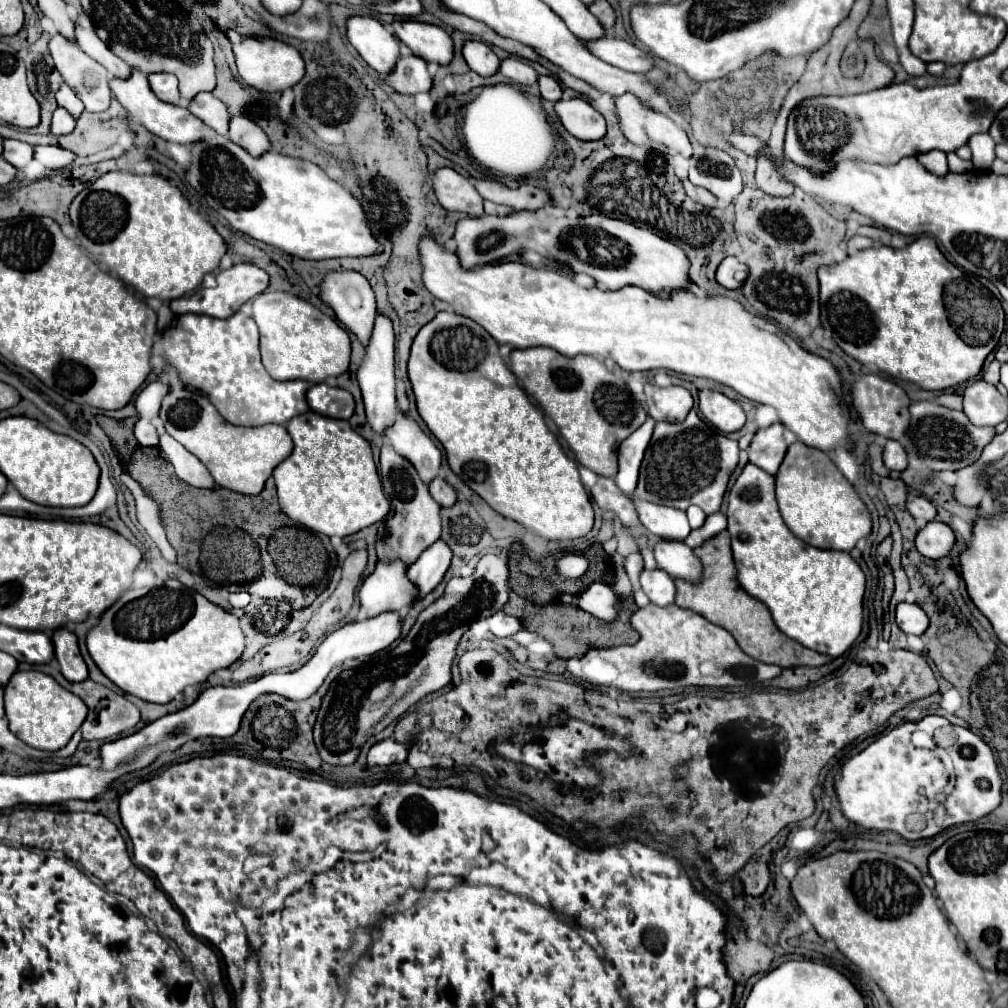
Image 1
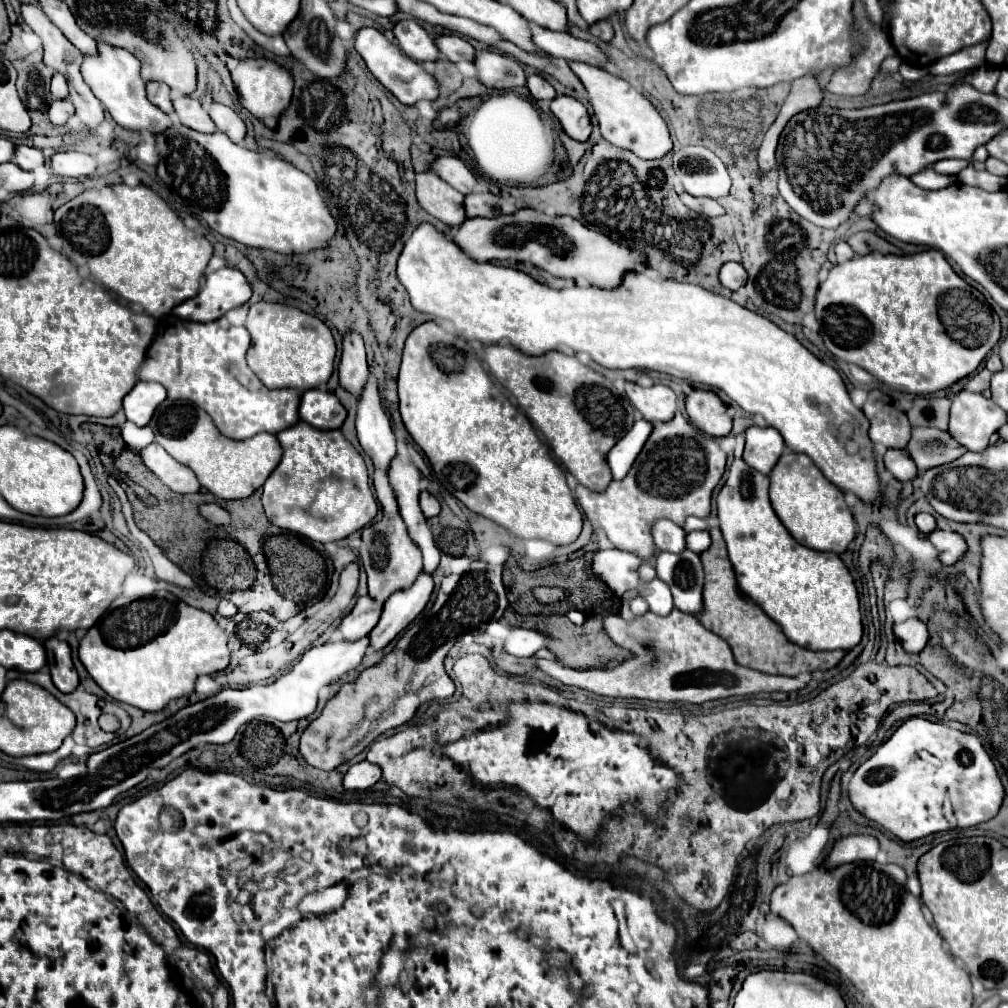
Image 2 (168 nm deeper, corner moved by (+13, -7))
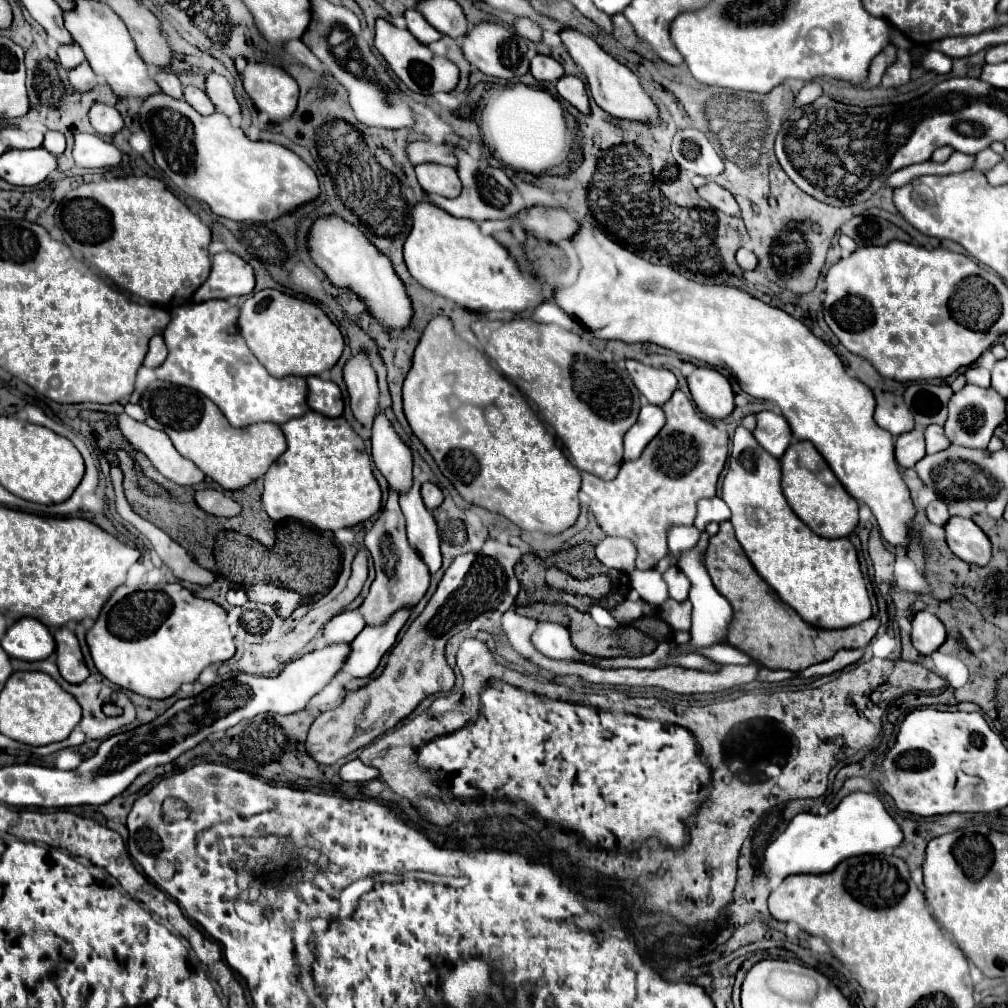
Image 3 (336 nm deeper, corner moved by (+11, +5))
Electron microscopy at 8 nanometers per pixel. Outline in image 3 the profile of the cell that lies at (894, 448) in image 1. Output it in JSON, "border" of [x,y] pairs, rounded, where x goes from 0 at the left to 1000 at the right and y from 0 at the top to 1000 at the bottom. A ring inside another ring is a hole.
{"border":[[[909,425],[889,435],[889,456],[895,464],[907,464],[917,450],[917,427]]]}

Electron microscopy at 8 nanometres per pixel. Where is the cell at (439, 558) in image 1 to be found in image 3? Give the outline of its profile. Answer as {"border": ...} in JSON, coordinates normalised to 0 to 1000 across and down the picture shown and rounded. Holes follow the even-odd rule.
{"border":[[[397,605],[389,611],[389,615],[385,619],[363,621],[353,631],[353,635],[347,639],[347,649],[345,649],[339,665],[345,667],[349,673],[367,671],[375,663],[379,651],[393,637],[393,631],[395,631],[397,623],[403,619],[405,611],[407,611],[405,605]]]}

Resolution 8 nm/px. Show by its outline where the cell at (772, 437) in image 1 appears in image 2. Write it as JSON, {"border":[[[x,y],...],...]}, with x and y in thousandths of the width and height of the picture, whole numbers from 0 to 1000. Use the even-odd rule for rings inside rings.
{"border":[[[746,423],[740,427],[738,458],[744,460],[744,464],[756,470],[764,470],[776,446],[778,446],[778,437],[770,425]]]}

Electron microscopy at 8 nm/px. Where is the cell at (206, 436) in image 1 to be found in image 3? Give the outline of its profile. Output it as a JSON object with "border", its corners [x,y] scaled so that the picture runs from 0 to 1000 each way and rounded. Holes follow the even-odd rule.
{"border":[[[149,379],[141,387],[139,403],[145,409],[147,423],[165,429],[181,452],[190,456],[206,474],[224,486],[238,486],[256,476],[264,470],[266,462],[284,448],[284,435],[276,421],[256,419],[244,425],[230,425],[206,393],[185,383]]]}

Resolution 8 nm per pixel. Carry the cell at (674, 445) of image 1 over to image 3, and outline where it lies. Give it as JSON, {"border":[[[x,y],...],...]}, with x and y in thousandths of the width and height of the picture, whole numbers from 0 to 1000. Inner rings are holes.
{"border":[[[671,387],[667,395],[657,403],[657,407],[661,409],[661,423],[657,425],[657,429],[641,442],[641,446],[637,448],[633,456],[619,458],[609,476],[601,478],[583,468],[577,470],[577,488],[585,492],[585,506],[591,518],[601,528],[601,532],[623,534],[631,542],[631,548],[633,548],[631,563],[633,565],[649,563],[653,556],[657,556],[663,550],[661,528],[667,522],[687,522],[688,520],[692,496],[710,492],[712,472],[722,454],[722,431],[712,427],[704,417],[696,415],[677,387]]]}

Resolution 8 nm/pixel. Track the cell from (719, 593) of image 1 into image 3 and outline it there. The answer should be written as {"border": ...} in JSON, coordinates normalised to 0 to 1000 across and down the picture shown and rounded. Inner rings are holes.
{"border":[[[716,518],[714,528],[704,534],[704,540],[698,548],[698,560],[710,585],[722,593],[728,603],[724,639],[762,665],[794,667],[796,663],[825,653],[835,643],[857,643],[873,621],[871,613],[861,613],[855,619],[833,625],[806,623],[806,619],[798,617],[788,603],[778,599],[774,591],[762,581],[762,577],[750,567],[742,552],[736,548],[734,538],[728,534],[728,524],[724,518]]]}

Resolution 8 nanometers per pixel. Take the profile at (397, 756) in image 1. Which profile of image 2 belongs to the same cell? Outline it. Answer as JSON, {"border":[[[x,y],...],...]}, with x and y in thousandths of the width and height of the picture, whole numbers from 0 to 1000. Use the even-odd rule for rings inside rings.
{"border":[[[359,754],[343,766],[341,782],[343,784],[363,784],[363,782],[371,780],[377,774],[377,770],[379,770],[379,764],[373,758]]]}

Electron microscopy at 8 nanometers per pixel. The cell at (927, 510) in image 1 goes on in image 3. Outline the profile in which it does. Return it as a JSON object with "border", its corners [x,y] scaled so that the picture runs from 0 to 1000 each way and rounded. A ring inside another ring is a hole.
{"border":[[[927,496],[925,500],[921,500],[919,510],[921,510],[921,516],[923,516],[925,520],[929,520],[929,522],[937,522],[937,520],[940,518],[940,514],[942,514],[940,502],[938,502],[935,496]]]}

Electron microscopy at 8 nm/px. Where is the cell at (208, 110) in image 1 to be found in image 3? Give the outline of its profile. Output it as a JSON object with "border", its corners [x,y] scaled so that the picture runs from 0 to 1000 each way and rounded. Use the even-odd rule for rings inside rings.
{"border":[[[185,85],[185,87],[183,87],[183,99],[185,99],[194,111],[198,111],[198,113],[210,113],[210,111],[214,111],[214,107],[210,105],[208,97],[204,95],[204,91],[200,91],[200,89],[194,87],[194,85]]]}

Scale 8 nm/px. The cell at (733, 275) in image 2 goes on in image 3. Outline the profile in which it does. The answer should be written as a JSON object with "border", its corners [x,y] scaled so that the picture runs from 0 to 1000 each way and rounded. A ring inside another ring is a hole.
{"border":[[[734,246],[734,248],[730,250],[730,258],[732,258],[732,264],[738,266],[738,268],[748,268],[750,262],[752,262],[750,252],[744,250],[744,248],[740,248],[740,246]]]}

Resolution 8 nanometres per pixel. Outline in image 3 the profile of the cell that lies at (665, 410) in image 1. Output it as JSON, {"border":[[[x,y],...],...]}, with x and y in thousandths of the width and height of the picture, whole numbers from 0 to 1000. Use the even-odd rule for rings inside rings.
{"border":[[[621,357],[621,365],[631,385],[643,395],[645,401],[657,403],[671,387],[671,373],[659,365],[647,365],[633,357]]]}

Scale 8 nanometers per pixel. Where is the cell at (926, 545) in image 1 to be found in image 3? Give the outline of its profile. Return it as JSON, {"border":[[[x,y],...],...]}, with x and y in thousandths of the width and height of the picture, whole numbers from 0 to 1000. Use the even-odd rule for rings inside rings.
{"border":[[[946,512],[937,524],[940,532],[940,542],[950,554],[970,562],[980,560],[980,556],[984,554],[984,540],[980,532],[976,532],[972,522],[968,522],[962,514]]]}

